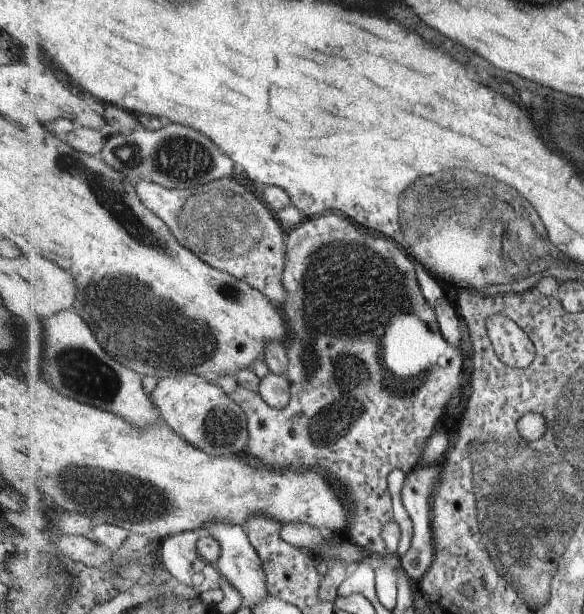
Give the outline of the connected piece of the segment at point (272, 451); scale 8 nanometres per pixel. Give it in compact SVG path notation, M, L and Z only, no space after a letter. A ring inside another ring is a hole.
M327 213L321 217L307 218L301 226L288 231L286 246L286 271L283 281L288 291L288 300L281 309L284 311L287 326L290 327L290 335L285 344L290 361L287 378L292 383L292 398L285 409L271 407L260 393L248 390L243 386L231 395L245 411L248 417L250 441L247 445L246 455L255 463L270 468L311 468L321 470L329 479L335 481L340 488L343 501L347 501L347 509L350 511L349 527L345 531L351 541L358 543L364 550L371 553L377 561L386 558L388 547L383 530L386 525L395 520L394 501L390 492L389 477L394 469L402 469L409 475L414 468L422 465L422 456L432 435L440 425L441 417L447 409L447 403L451 401L453 393L459 389L461 381L459 375L463 373L462 350L452 346L441 333L437 321L436 309L424 297L417 277L417 264L401 244L389 237L371 237L375 231L367 231L365 227L357 225L355 221L337 215Z

